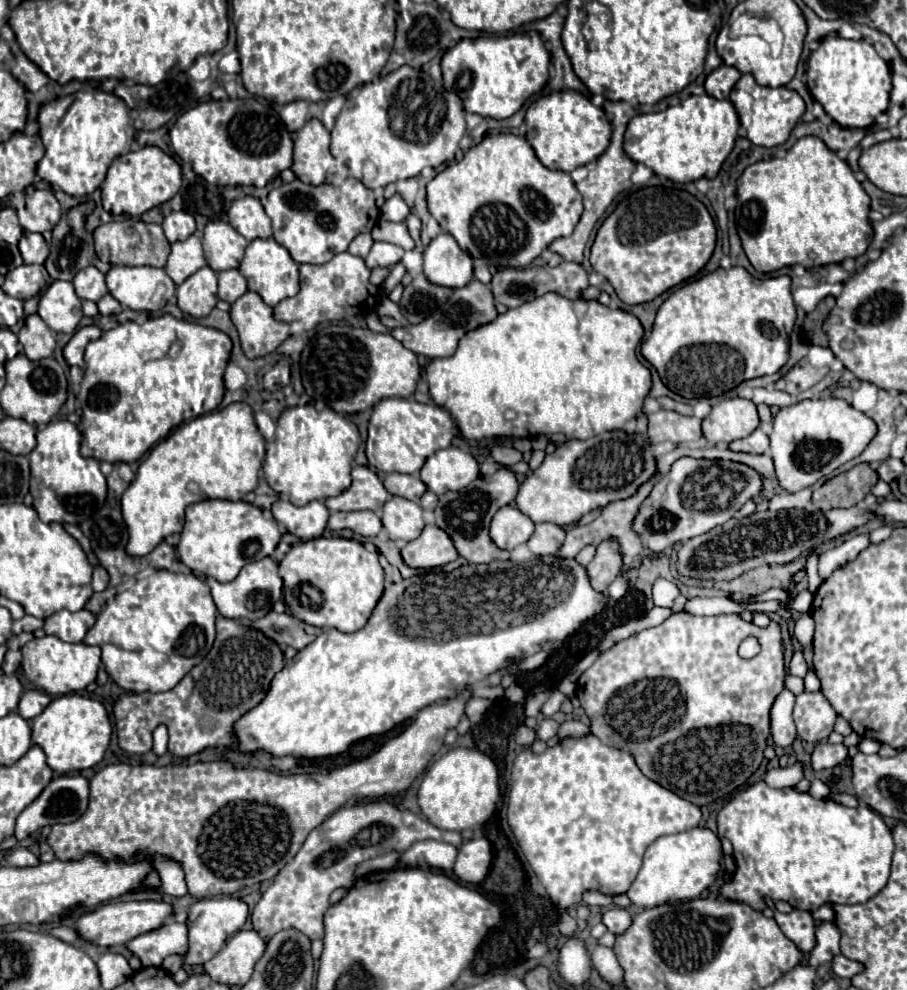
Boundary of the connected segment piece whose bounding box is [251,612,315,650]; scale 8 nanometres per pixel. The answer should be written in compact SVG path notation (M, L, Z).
M269 612L261 620L253 622L251 626L257 628L257 630L261 630L261 632L265 632L265 636L269 636L271 640L275 640L277 644L281 644L281 646L293 646L295 650L305 648L315 638L315 636L309 636L303 630L303 622L301 620L297 620L295 616L291 616L287 612L283 612L283 614Z

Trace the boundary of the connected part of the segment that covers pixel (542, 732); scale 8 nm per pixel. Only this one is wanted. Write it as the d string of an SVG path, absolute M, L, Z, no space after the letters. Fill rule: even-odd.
M543 718L537 724L537 728L535 728L537 738L539 740L545 740L545 742L549 742L553 736L557 736L557 730L559 730L559 722L555 722L553 718Z

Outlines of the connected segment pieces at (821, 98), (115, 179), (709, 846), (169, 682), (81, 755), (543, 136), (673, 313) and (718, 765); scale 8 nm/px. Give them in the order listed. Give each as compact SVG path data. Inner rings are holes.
M827 36L809 56L807 86L823 110L845 128L869 128L875 116L887 110L891 92L889 64L865 40Z
M145 146L137 152L129 152L113 160L107 178L101 184L103 206L111 214L141 216L143 212L171 200L181 188L181 166L173 156L165 154L157 146Z
M697 826L693 830L685 830L679 834L669 834L657 838L643 856L643 866L633 880L627 896L635 906L655 908L667 902L685 902L697 898L703 890L715 884L721 872L723 848L721 840L715 832L705 826Z
M159 570L137 584L137 588L125 590L115 596L99 614L97 622L85 636L85 644L95 644L103 650L103 664L107 674L117 686L127 692L167 692L171 690L193 666L197 666L213 646L215 640L215 616L217 606L213 604L209 586L193 574L173 574L169 570Z
M65 694L51 700L51 704L31 720L33 742L43 748L47 764L57 774L85 770L103 760L111 740L111 722L101 702L83 698L79 694Z
M575 90L553 92L531 102L525 114L525 126L527 140L535 148L541 164L563 172L573 172L577 166L589 164L605 152L611 140L611 124L605 118L603 108L593 106L589 98Z
M745 268L717 270L681 286L661 304L653 332L641 346L641 354L657 368L663 384L675 394L683 398L721 396L743 380L775 374L789 360L789 334L795 318L789 276L755 280Z
M677 612L671 614L667 620L663 620L659 626L647 628L619 644L615 644L611 650L607 650L605 654L599 656L599 660L581 674L581 678L577 680L577 698L583 706L583 710L587 712L587 716L591 718L591 732L609 746L621 748L625 752L629 752L639 770L651 778L653 782L661 784L663 788L679 794L681 798L697 804L697 806L707 806L717 798L725 798L731 792L735 792L739 786L743 786L751 774L755 774L755 770L761 766L763 762L763 752L767 748L767 738L769 738L769 710L775 702L775 698L779 696L779 692L785 688L785 658L783 658L783 634L781 634L781 626L777 622L769 622L767 628L759 628L753 622L745 622L739 614L717 614L717 616L693 616L689 612ZM755 636L759 640L761 652L749 660L741 658L737 654L739 644L749 638Z

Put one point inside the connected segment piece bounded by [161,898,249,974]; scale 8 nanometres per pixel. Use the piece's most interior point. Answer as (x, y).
(212, 921)

